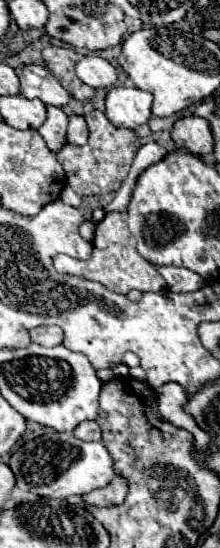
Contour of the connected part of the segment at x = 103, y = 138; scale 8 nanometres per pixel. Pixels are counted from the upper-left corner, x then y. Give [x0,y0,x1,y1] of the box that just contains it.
[57,110,137,196]

